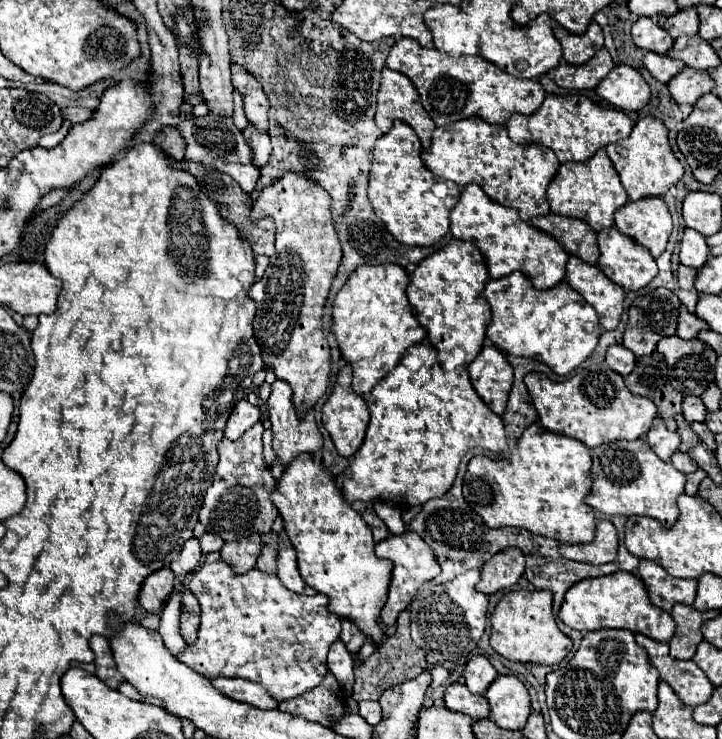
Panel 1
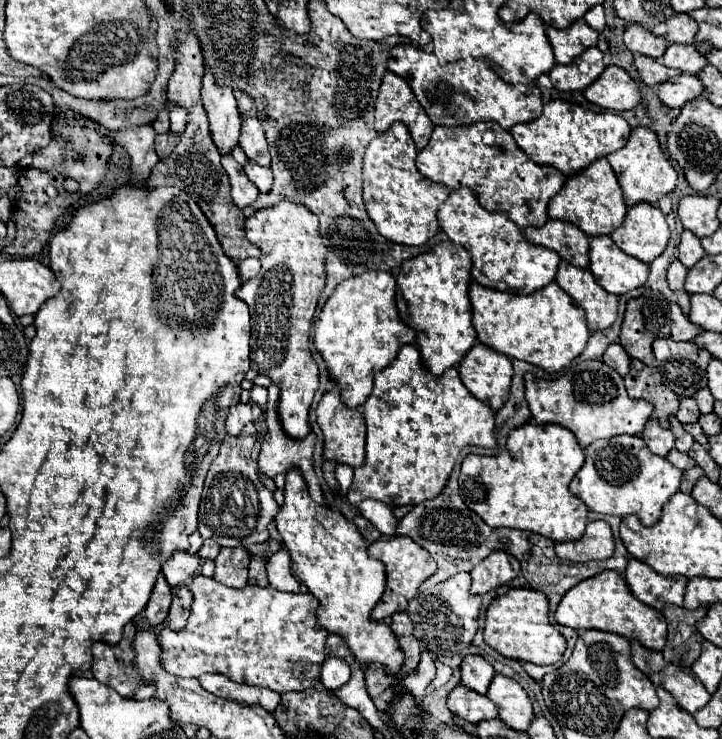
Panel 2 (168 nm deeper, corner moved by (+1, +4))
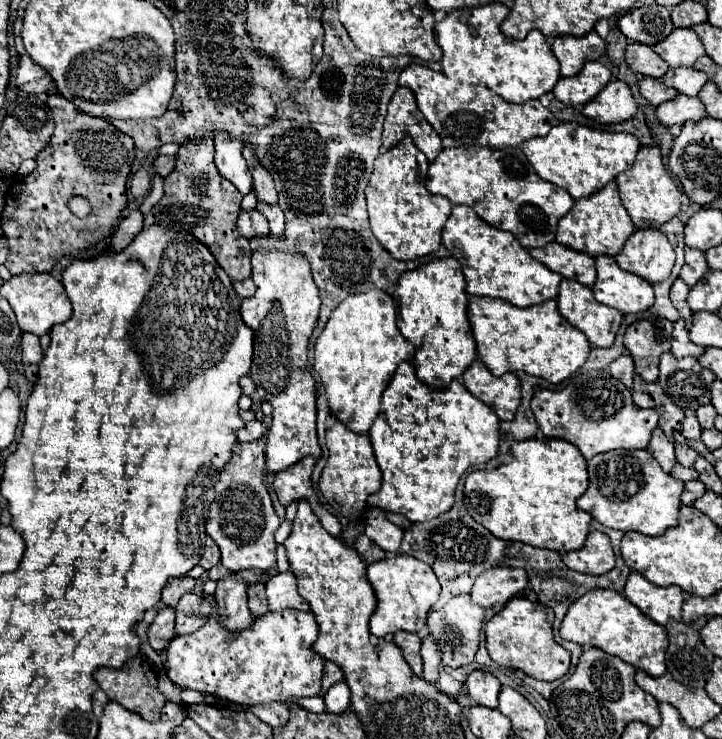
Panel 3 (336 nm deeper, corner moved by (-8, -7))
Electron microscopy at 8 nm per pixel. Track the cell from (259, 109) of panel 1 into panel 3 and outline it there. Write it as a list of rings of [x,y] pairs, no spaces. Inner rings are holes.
[[[246,146],[244,148],[244,158],[248,162],[248,170],[252,174],[252,188],[254,188],[254,194],[258,198],[258,202],[266,202],[266,204],[276,204],[278,198],[276,198],[276,192],[274,192],[274,180],[270,174],[266,174],[266,170],[262,168],[262,164],[258,164],[258,158],[254,156],[254,152],[250,152],[250,148]]]

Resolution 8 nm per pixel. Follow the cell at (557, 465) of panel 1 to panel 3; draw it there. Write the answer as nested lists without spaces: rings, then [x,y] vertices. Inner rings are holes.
[[[531,438],[520,441],[519,452],[516,442],[511,447],[511,453],[512,460],[500,464],[494,470],[476,470],[468,474],[464,486],[464,506],[468,514],[486,530],[490,530],[496,538],[502,540],[518,540],[530,546],[548,548],[556,552],[578,550],[590,532],[592,520],[588,512],[582,512],[576,506],[576,500],[588,488],[588,470],[584,456],[578,452],[578,448],[574,448],[574,444],[554,438]]]

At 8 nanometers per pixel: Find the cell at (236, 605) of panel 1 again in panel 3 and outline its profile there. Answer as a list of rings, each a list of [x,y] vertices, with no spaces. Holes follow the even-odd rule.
[[[212,606],[212,614],[208,616],[208,620],[204,622],[202,628],[198,628],[196,632],[192,634],[186,634],[186,636],[174,636],[172,642],[168,644],[166,648],[166,674],[168,678],[178,684],[180,688],[190,688],[190,690],[198,690],[202,694],[212,694],[212,696],[218,696],[218,698],[224,698],[224,700],[230,700],[230,702],[238,702],[238,704],[248,704],[248,706],[254,706],[254,704],[270,704],[270,702],[278,702],[278,700],[284,700],[284,698],[302,698],[302,696],[318,696],[320,692],[320,682],[322,682],[322,668],[324,668],[324,660],[316,656],[316,652],[312,652],[312,644],[314,640],[318,638],[318,624],[314,622],[314,616],[312,612],[268,612],[266,616],[260,616],[258,620],[254,620],[254,624],[250,628],[246,628],[244,632],[240,634],[230,634],[222,628],[222,624],[218,622],[218,612],[216,608]]]

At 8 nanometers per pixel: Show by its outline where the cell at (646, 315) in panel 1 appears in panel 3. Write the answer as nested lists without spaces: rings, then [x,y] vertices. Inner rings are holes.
[[[648,318],[634,322],[624,334],[624,346],[634,358],[636,372],[646,382],[656,382],[660,354],[670,352],[672,324],[668,320]]]

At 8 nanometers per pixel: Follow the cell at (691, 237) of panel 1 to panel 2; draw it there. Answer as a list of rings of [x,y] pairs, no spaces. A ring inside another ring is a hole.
[[[683,231],[681,233],[681,243],[679,243],[679,261],[687,267],[687,269],[691,269],[701,257],[705,255],[705,249],[703,249],[703,245],[701,245],[701,239],[693,233],[693,231]]]

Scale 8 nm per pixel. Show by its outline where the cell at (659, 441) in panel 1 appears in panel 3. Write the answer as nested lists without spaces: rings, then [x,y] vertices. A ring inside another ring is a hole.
[[[656,428],[652,432],[648,450],[658,460],[658,464],[662,466],[664,472],[670,472],[674,468],[674,464],[676,464],[676,460],[674,460],[674,444],[664,436],[664,432],[660,428]]]

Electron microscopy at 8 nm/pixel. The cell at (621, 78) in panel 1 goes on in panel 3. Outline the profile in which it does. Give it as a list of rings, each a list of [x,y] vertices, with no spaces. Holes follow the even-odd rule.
[[[612,80],[584,106],[582,114],[598,124],[618,124],[636,114],[636,100],[624,82]]]

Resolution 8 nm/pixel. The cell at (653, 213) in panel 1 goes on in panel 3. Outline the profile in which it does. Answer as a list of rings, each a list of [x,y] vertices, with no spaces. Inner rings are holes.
[[[636,230],[616,256],[616,264],[650,284],[664,282],[674,266],[676,254],[660,230]]]

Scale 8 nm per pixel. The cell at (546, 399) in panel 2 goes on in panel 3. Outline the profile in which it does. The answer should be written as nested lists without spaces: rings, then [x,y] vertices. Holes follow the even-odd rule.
[[[590,370],[574,374],[560,390],[536,388],[532,398],[532,412],[544,436],[572,442],[586,460],[608,450],[646,448],[650,434],[658,424],[654,408],[638,408],[632,402],[630,390],[614,380],[606,370]]]

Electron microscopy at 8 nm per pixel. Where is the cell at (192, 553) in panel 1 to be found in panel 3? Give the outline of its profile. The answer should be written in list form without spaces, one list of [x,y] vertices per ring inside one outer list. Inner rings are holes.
[[[188,576],[178,578],[178,580],[170,580],[170,584],[168,584],[168,586],[164,588],[164,592],[162,592],[162,604],[166,604],[166,606],[176,606],[178,600],[180,600],[186,592],[192,592],[194,584],[196,584],[196,580],[194,580],[194,578],[188,578]]]

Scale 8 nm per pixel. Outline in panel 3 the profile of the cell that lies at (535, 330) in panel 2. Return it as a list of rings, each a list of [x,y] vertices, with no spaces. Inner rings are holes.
[[[468,296],[468,320],[476,340],[476,354],[484,366],[502,376],[506,372],[526,372],[558,384],[572,376],[590,354],[590,342],[582,332],[570,328],[558,316],[556,300],[546,300],[528,308],[516,308],[504,300]]]

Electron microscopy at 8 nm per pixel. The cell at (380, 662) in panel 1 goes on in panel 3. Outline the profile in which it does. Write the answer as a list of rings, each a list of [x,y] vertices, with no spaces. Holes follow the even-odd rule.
[[[396,632],[394,634],[394,642],[396,646],[402,650],[408,666],[416,672],[422,674],[422,658],[420,658],[420,636],[412,634],[412,632]]]

